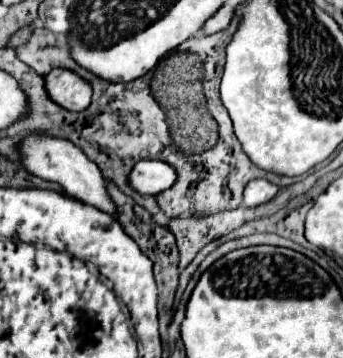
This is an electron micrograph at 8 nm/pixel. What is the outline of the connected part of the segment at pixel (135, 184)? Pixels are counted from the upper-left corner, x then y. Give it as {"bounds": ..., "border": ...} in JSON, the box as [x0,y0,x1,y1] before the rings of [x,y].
{"bounds":[129,159,177,195],"border":[[[153,159],[135,163],[135,167],[129,173],[131,189],[141,195],[157,195],[169,189],[175,183],[175,179],[177,175],[173,167],[169,167],[163,161],[153,161]]]}

